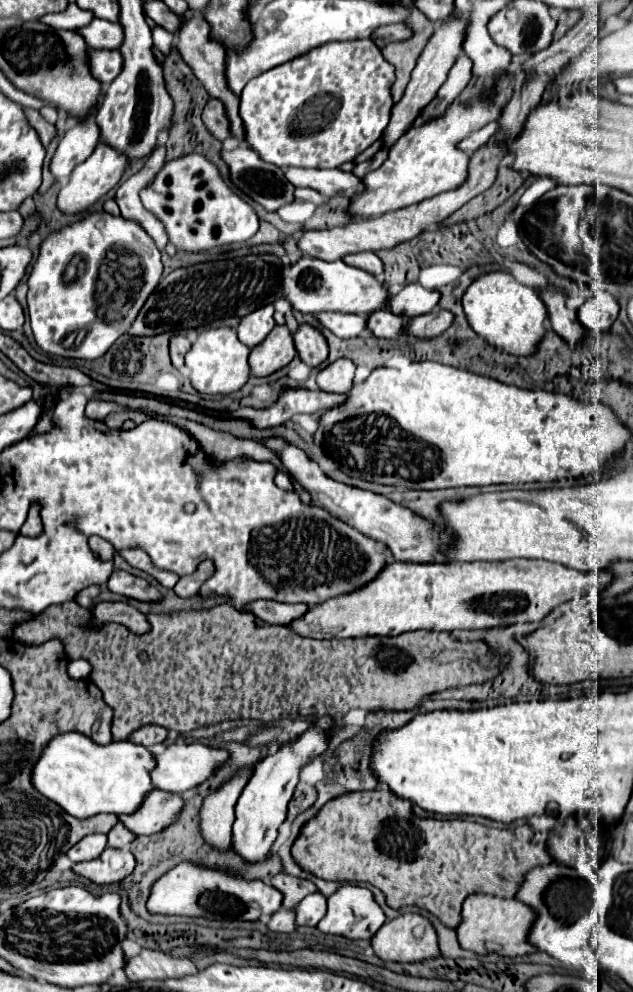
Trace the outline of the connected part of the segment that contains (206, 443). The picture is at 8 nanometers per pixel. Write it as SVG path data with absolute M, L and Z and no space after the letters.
M164 418L164 420L178 422L180 426L188 428L192 432L192 436L196 438L196 442L200 444L200 448L214 460L246 458L246 460L256 460L256 462L270 462L278 470L282 470L290 476L290 472L282 466L282 460L276 456L276 452L268 450L264 444L240 440L240 438L234 438L226 432L216 432L216 430L210 430L208 426L202 426L202 424L190 422L190 420L182 420L182 418Z

